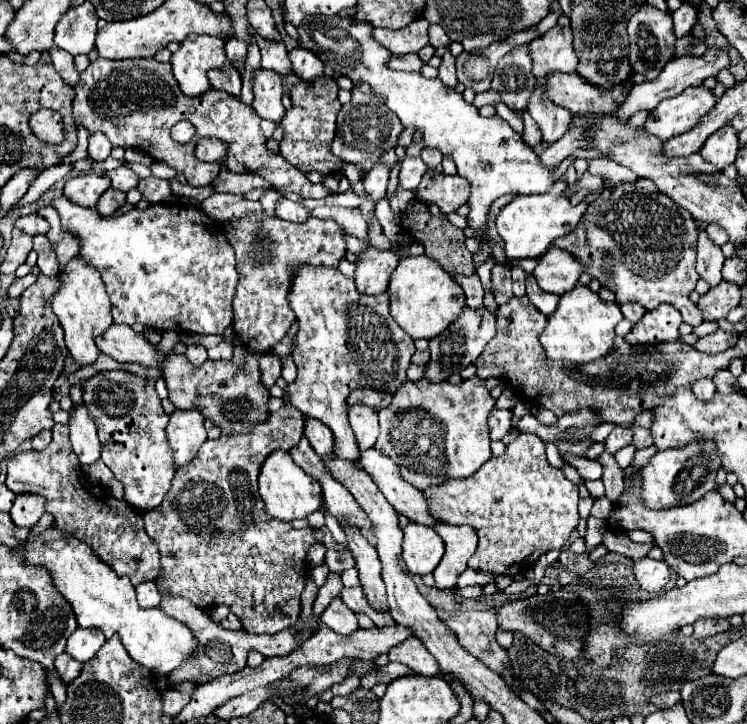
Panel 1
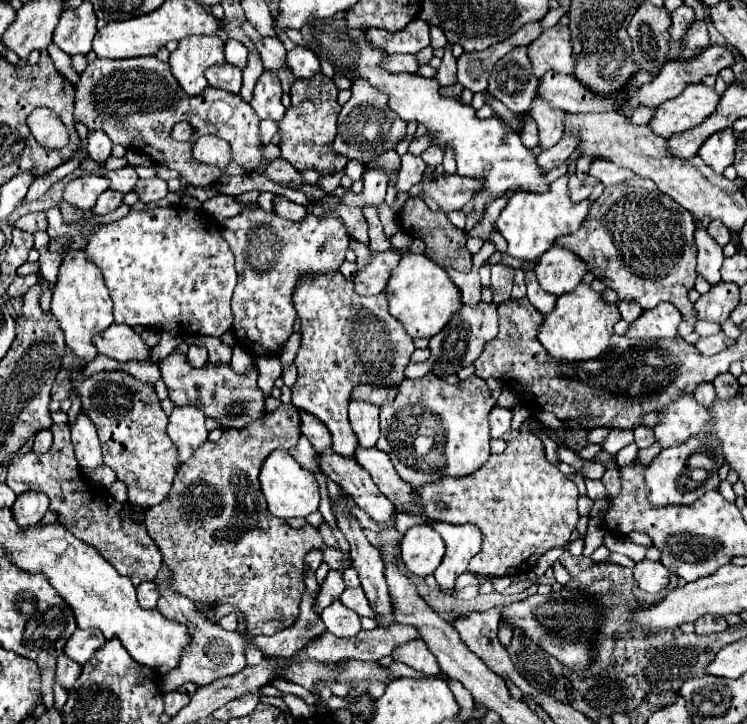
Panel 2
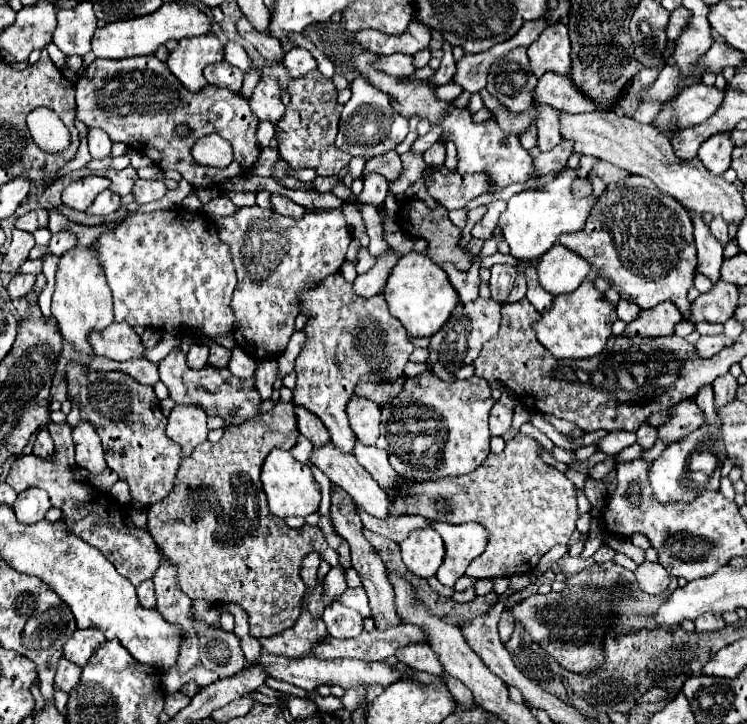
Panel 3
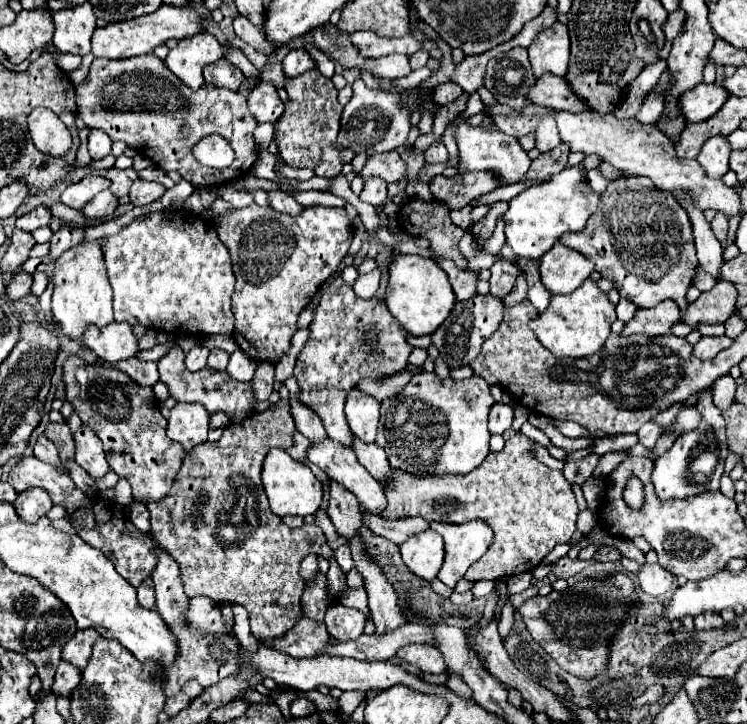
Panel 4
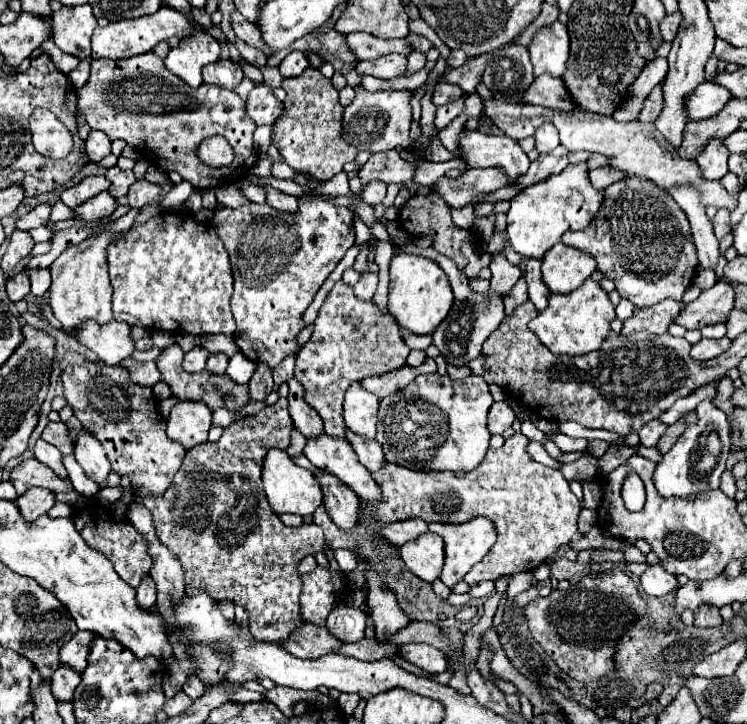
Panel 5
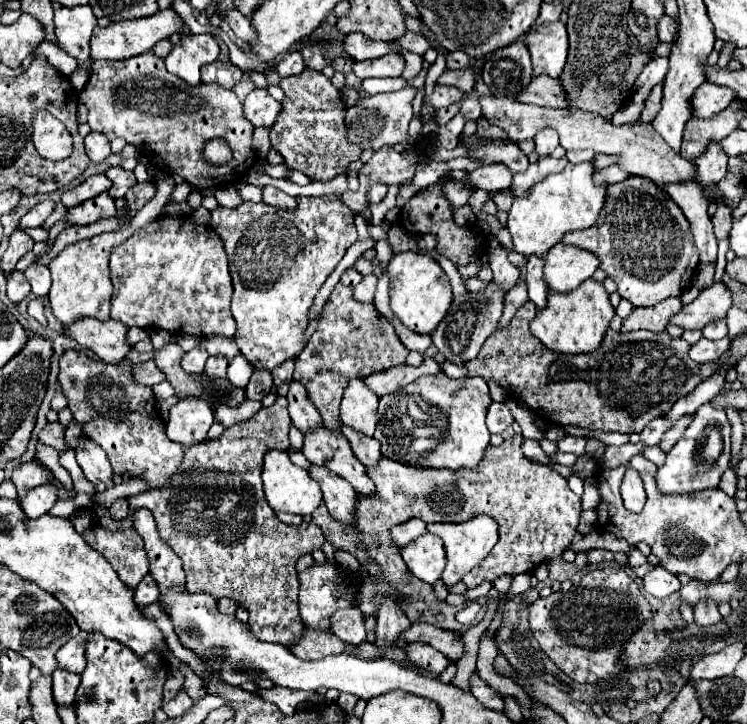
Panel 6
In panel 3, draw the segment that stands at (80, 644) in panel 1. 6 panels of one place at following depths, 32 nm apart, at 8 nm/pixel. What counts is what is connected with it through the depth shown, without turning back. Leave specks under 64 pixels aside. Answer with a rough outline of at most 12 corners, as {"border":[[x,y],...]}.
{"border":[[76,630],[64,644],[64,658],[84,668],[104,634]]}

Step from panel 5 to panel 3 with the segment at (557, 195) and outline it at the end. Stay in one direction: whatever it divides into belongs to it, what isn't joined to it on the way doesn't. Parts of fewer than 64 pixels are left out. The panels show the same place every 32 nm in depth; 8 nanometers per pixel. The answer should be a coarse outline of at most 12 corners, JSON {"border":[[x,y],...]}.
{"border":[[576,170],[510,198],[500,226],[510,254],[538,260],[578,232],[596,196],[576,198]]}

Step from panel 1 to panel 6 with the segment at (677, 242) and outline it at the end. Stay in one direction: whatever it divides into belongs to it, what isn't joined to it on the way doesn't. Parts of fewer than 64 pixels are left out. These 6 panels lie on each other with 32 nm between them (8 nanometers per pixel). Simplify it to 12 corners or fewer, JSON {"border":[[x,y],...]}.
{"border":[[652,180],[610,184],[594,252],[634,306],[680,296],[700,264]]}

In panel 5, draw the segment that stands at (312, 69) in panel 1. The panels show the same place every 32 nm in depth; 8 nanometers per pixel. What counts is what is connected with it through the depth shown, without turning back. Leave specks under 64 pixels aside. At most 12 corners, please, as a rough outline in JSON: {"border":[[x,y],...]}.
{"border":[[290,52],[278,66],[284,78],[308,68],[304,52]]}

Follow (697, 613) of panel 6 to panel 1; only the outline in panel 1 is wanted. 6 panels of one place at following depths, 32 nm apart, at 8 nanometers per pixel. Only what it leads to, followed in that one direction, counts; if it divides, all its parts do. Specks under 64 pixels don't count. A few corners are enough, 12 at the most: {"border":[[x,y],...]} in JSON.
{"border":[[698,620],[694,636],[706,638],[730,628],[728,620]]}

